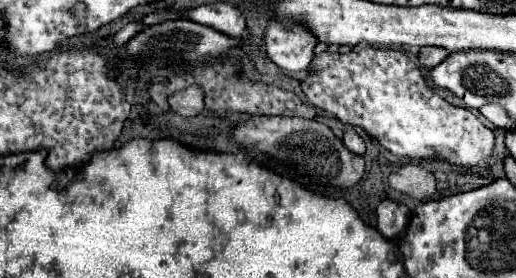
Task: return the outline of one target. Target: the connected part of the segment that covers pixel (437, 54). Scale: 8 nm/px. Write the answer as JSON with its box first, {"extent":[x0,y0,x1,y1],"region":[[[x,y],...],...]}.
{"extent":[418,48,450,68],"region":[[[422,48],[418,60],[420,60],[422,66],[434,68],[434,66],[438,66],[448,54],[450,54],[450,52],[448,52],[448,50],[442,50],[442,48]]]}

